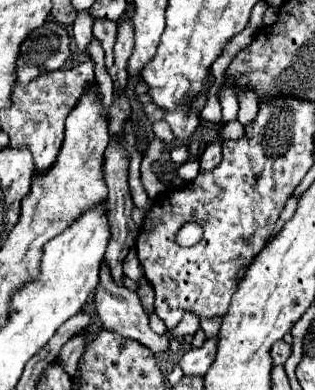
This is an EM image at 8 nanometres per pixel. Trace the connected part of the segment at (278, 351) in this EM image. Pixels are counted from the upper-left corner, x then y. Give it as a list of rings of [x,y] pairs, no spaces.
[[[280,339],[278,343],[274,343],[274,347],[272,347],[274,365],[284,365],[286,359],[290,357],[290,353],[292,353],[292,343],[288,343],[288,341],[284,341],[284,339]]]

